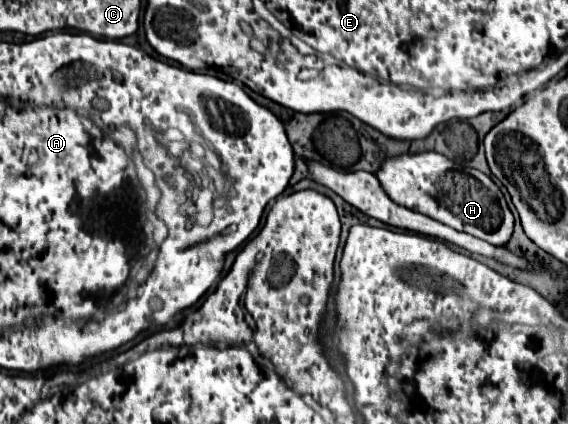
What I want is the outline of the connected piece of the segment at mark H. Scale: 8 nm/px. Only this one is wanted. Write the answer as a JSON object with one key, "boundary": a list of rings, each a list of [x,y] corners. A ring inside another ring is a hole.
{"boundary":[[[436,151],[388,157],[376,171],[380,185],[392,201],[412,211],[420,211],[456,231],[470,233],[492,245],[504,245],[514,229],[514,217],[504,203],[502,191],[484,173],[464,173],[456,161]]]}

